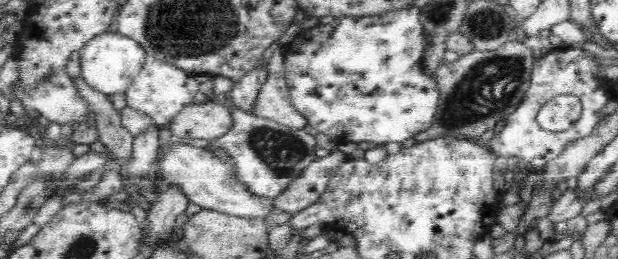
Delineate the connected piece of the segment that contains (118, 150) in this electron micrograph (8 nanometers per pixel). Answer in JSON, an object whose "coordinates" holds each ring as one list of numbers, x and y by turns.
{"coordinates":[[81,77,73,79,77,82,81,94,87,98,95,112,95,127,99,140,107,147,114,158,123,159,125,163,133,161,134,135,122,124,122,117,115,109,107,94,93,89]]}

